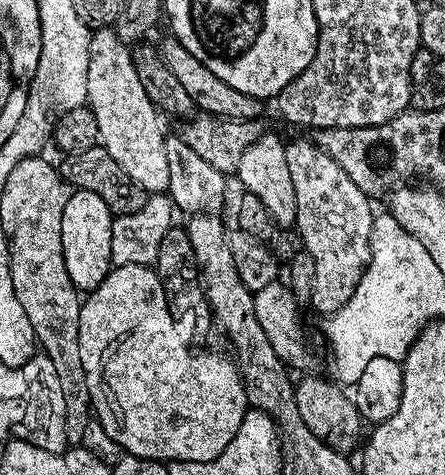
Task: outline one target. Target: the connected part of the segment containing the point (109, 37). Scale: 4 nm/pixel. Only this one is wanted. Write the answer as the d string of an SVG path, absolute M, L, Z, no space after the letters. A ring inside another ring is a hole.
M98 28L90 35L88 92L86 100L96 116L100 144L141 190L161 194L170 189L170 169L164 152L167 135L158 123L159 111L148 100L140 76L136 76L131 47L118 39L112 28Z

